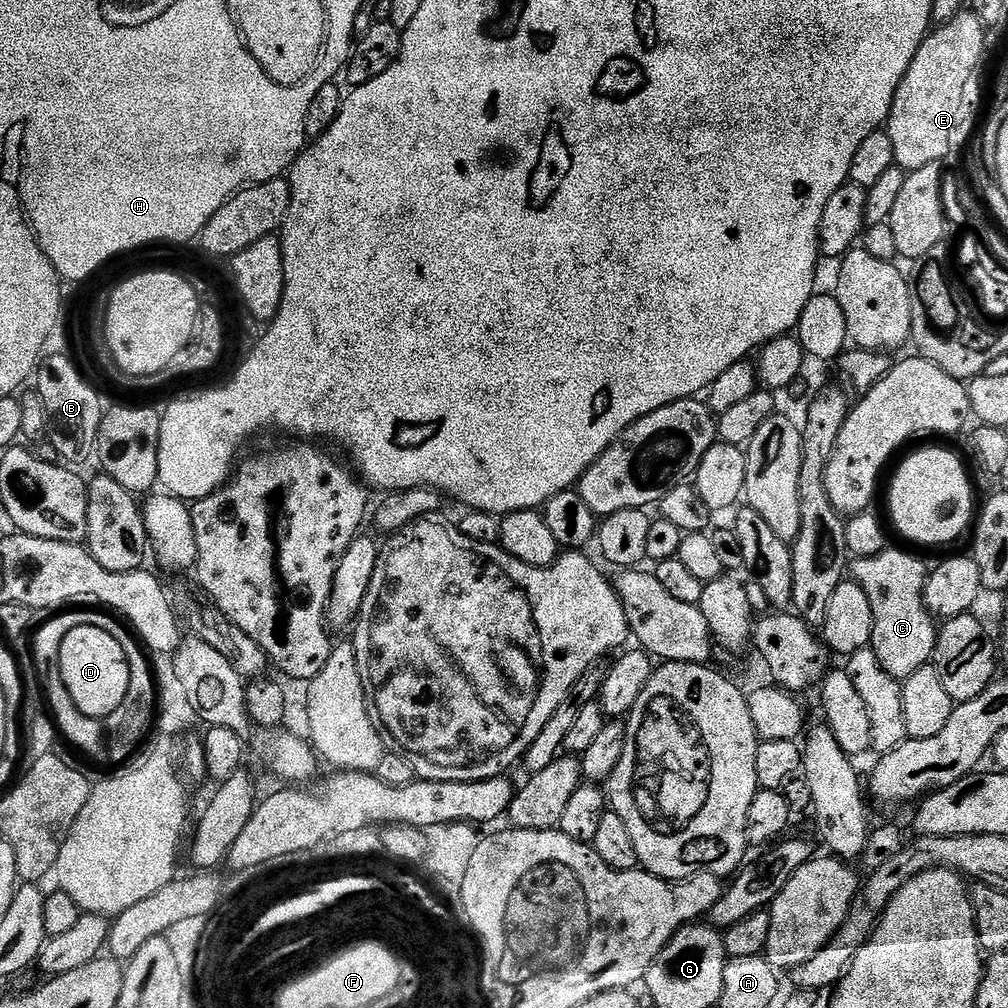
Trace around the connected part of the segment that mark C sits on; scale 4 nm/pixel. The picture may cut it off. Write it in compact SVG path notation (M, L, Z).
M892 546L885 547L884 551L870 558L853 559L850 564L851 579L862 586L862 590L866 590L866 598L870 598L870 606L874 610L871 650L880 663L881 670L901 682L914 674L914 670L922 670L922 666L929 664L936 649L938 624L924 604L924 582L929 571L929 565L924 565L918 557Z

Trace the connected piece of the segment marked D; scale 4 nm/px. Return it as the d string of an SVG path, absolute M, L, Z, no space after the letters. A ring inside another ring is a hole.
M83 624L65 631L64 641L60 647L60 677L64 679L66 690L74 702L74 706L84 716L92 716L103 721L118 706L122 706L122 698L126 698L126 690L130 690L130 666L126 662L126 650L118 646L106 630L98 626Z

